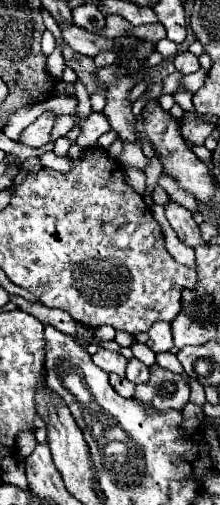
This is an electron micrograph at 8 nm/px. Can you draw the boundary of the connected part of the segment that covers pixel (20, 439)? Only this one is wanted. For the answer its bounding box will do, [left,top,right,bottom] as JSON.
[16,430,36,458]

